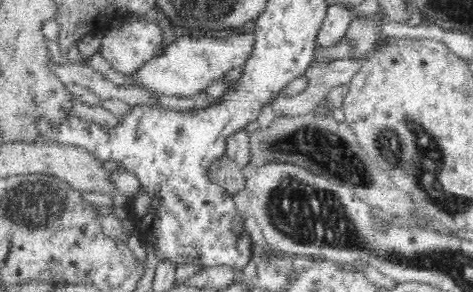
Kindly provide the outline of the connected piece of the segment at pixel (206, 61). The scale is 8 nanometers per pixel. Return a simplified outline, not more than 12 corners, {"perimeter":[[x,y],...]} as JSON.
{"perimeter":[[254,35],[174,40],[133,74],[168,96],[244,69]]}

